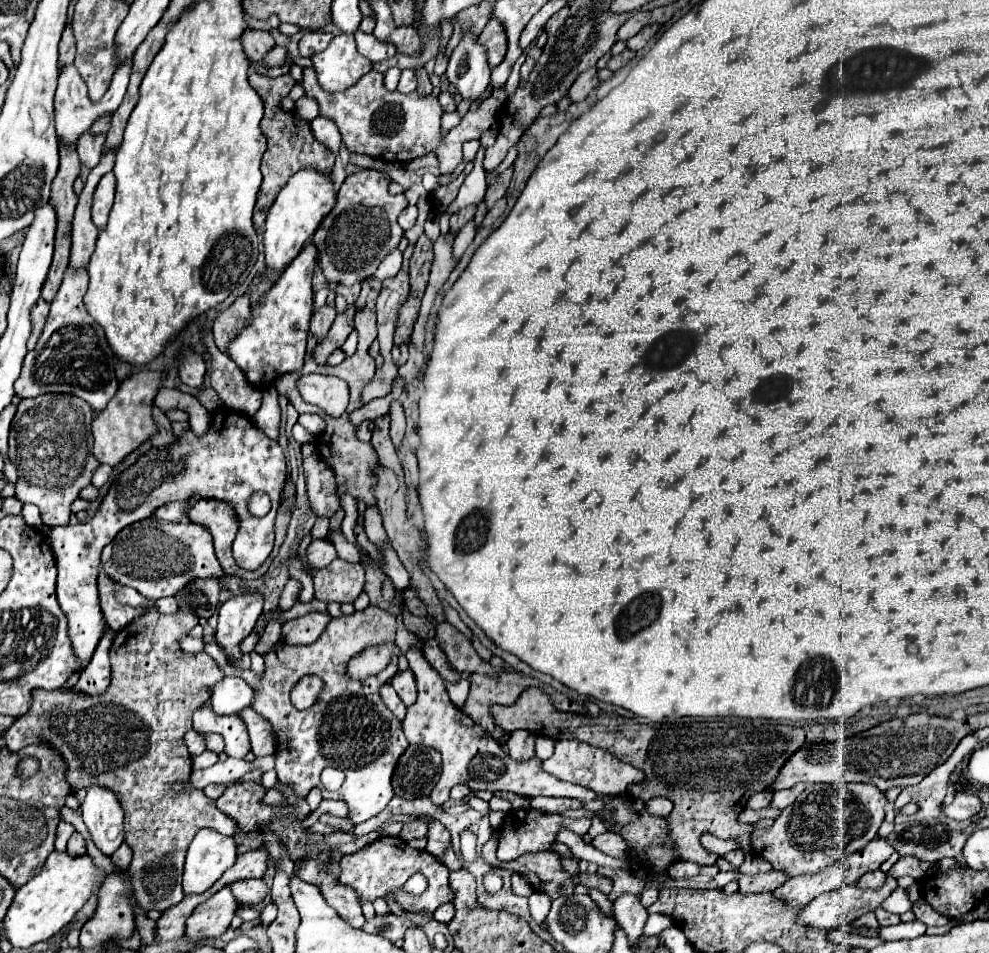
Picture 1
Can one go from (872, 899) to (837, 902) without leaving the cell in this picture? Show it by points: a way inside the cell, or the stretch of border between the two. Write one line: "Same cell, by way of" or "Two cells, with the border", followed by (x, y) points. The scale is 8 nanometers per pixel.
Same cell, by way of (857, 902)

